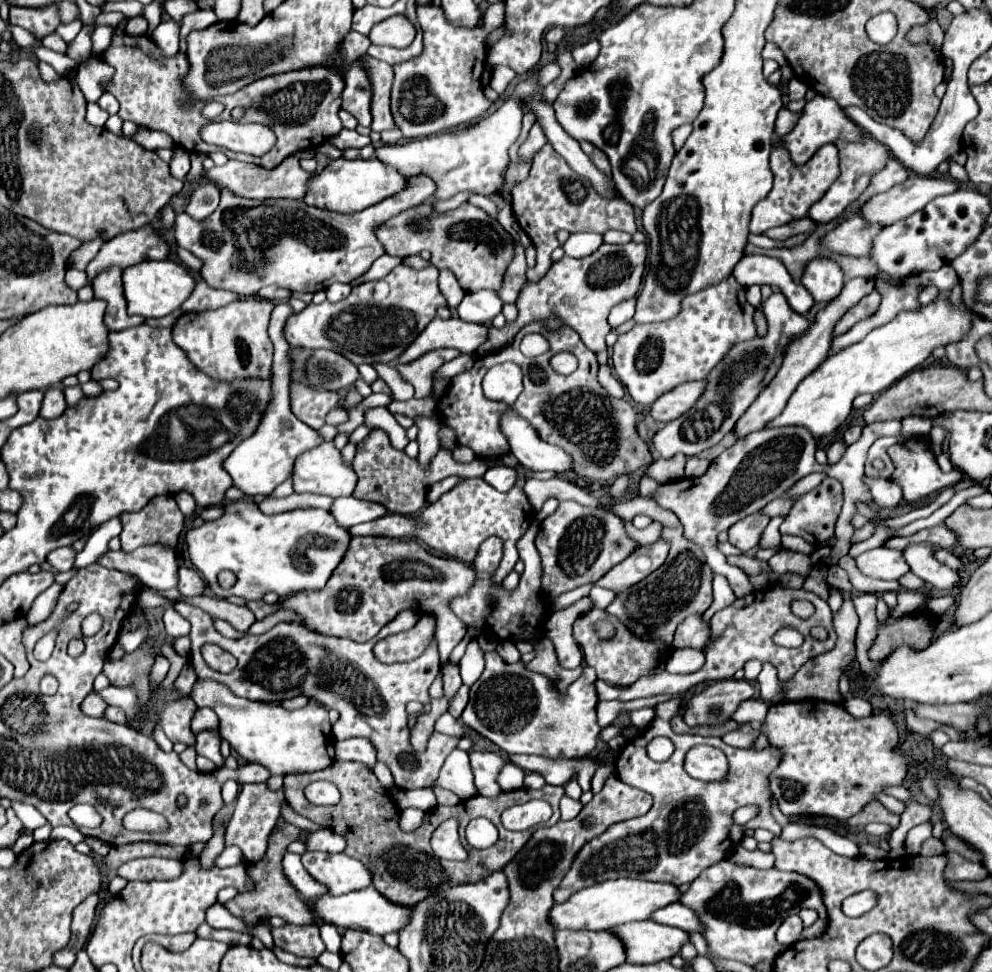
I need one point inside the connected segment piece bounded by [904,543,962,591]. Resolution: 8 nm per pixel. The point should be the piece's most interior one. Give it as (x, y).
(920, 557)

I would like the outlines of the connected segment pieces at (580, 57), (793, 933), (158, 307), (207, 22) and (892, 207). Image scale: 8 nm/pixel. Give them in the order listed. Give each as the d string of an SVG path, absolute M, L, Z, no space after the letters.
M588 41L588 43L580 45L580 47L576 47L572 51L572 57L574 57L578 67L586 67L586 65L590 65L596 59L598 51L600 51L600 43L598 41Z
M790 915L778 929L776 933L776 939L778 943L784 943L784 945L792 945L794 941L798 941L798 935L802 933L802 919L798 915Z
M148 261L124 271L124 295L128 301L130 315L142 317L164 317L172 311L180 309L180 305L190 297L196 287L194 275L190 275L188 267L174 261Z
M197 9L196 11L186 14L180 32L180 52L185 53L187 44L185 38L192 30L202 30L218 21L213 10Z
M912 173L908 181L874 195L864 205L862 215L868 221L892 225L910 217L914 211L920 211L934 197L954 193L958 189L962 189L962 185L950 177L920 177Z

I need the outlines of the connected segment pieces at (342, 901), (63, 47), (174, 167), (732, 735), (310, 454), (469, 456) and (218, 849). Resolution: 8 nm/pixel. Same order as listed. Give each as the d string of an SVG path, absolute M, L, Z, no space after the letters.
M366 887L362 891L352 891L352 893L340 895L340 897L324 895L322 899L314 901L314 913L318 915L320 921L332 923L340 929L348 929L348 927L362 929L362 931L368 931L374 935L386 935L386 933L402 931L410 923L412 911L414 911L414 907L392 903L382 893L378 893L374 887Z
M52 33L52 35L48 35L48 37L44 37L42 39L42 43L44 43L44 47L48 47L48 49L52 49L52 51L66 53L67 51L67 43L56 33Z
M174 147L174 155L169 163L171 175L178 179L185 179L190 170L190 153L181 147Z
M757 721L743 723L741 729L726 734L722 740L736 748L751 748L761 734L761 726L762 723Z
M322 443L314 451L306 451L294 467L294 491L296 493L316 493L330 497L352 495L358 477L350 463L342 459L340 449L334 443Z
M458 445L453 450L452 456L456 461L461 463L469 463L476 458L474 452L470 448L461 445Z
M220 827L220 829L216 829L214 831L214 837L206 843L206 847L202 849L202 853L200 853L200 867L202 869L212 869L214 867L214 861L216 861L216 857L224 851L224 833L226 833L226 827Z

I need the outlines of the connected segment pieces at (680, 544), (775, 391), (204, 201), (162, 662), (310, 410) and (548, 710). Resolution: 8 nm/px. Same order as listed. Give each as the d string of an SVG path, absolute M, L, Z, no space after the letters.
M636 497L630 501L614 501L610 503L610 509L618 511L624 521L632 521L632 517L638 513L648 515L652 521L660 521L664 525L662 539L670 539L670 555L664 565L658 567L644 581L616 595L616 599L606 607L606 611L626 623L626 627L630 627L638 637L662 639L668 643L668 647L672 647L674 631L682 623L682 619L692 613L704 613L712 605L712 569L706 565L702 549L684 537L684 527L680 519L672 511L660 507L654 499Z
M856 277L856 279L850 279L846 281L842 293L830 301L822 311L818 311L816 315L816 321L810 325L810 329L806 331L806 335L802 335L798 341L790 343L790 347L786 349L786 355L784 355L784 363L780 367L780 371L776 373L776 377L772 379L772 383L758 395L758 399L748 407L748 411L738 419L736 423L736 435L738 437L746 437L750 431L758 431L762 429L768 421L772 421L774 417L778 417L782 413L782 409L786 407L786 401L790 399L790 395L794 393L794 389L798 387L798 383L808 377L828 355L830 351L830 343L832 343L832 325L844 315L844 311L852 305L856 305L864 295L868 295L870 291L874 289L874 279L864 279L864 277Z
M202 183L194 189L186 213L190 213L194 219L206 219L208 215L214 213L218 201L220 201L220 189L214 183Z
M158 655L158 657L156 657L156 661L154 661L154 665L152 665L152 667L150 667L150 671L148 671L148 681L150 681L150 683L156 683L156 685L160 685L160 683L164 681L164 677L166 677L168 669L170 669L168 659L166 659L164 655Z
M292 383L290 399L292 399L294 415L302 419L306 425L320 429L326 423L328 411L340 405L342 395L338 391L320 391L300 383Z
M496 651L486 653L486 669L482 677L472 685L470 689L470 701L468 707L462 713L462 723L480 735L494 741L502 751L506 753L536 753L546 757L586 757L596 749L596 739L600 733L600 727L596 723L596 671L592 667L584 667L582 675L568 687L566 695L560 695L556 687L550 683L548 677L540 673L532 673L524 667L522 661L510 665L502 661L502 657Z

